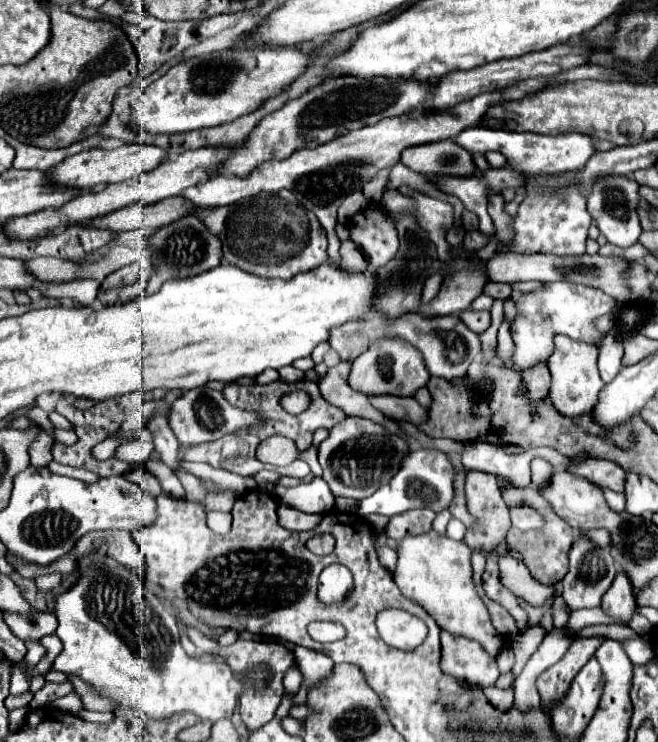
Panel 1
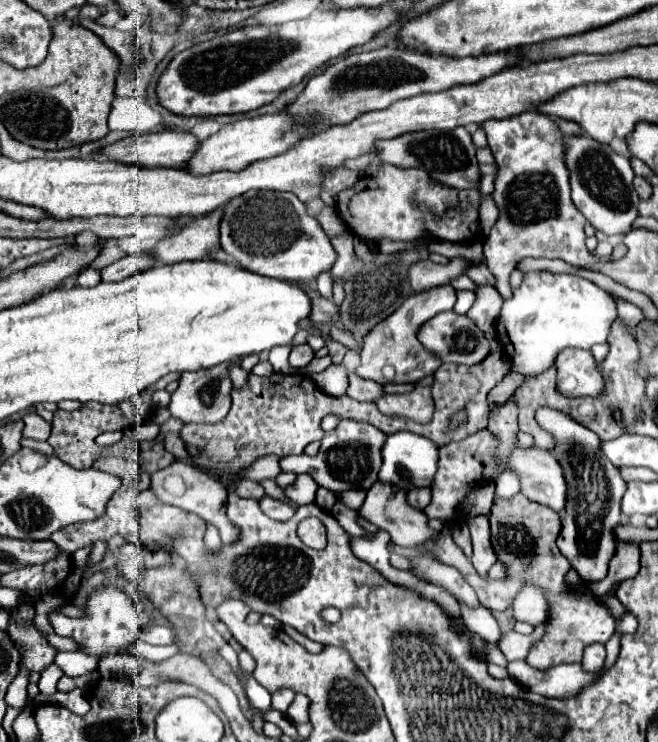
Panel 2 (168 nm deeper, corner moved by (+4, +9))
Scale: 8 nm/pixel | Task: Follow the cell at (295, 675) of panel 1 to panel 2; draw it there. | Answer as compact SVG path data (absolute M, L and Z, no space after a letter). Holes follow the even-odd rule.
M282 688L282 690L278 690L278 692L272 694L272 704L274 704L276 710L286 712L286 708L292 702L292 698L294 698L294 690L292 688Z

